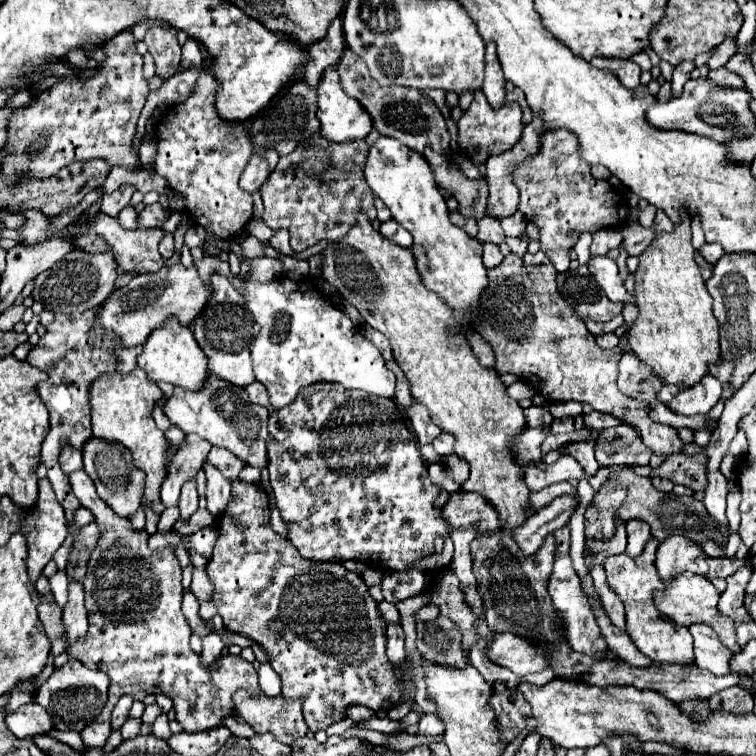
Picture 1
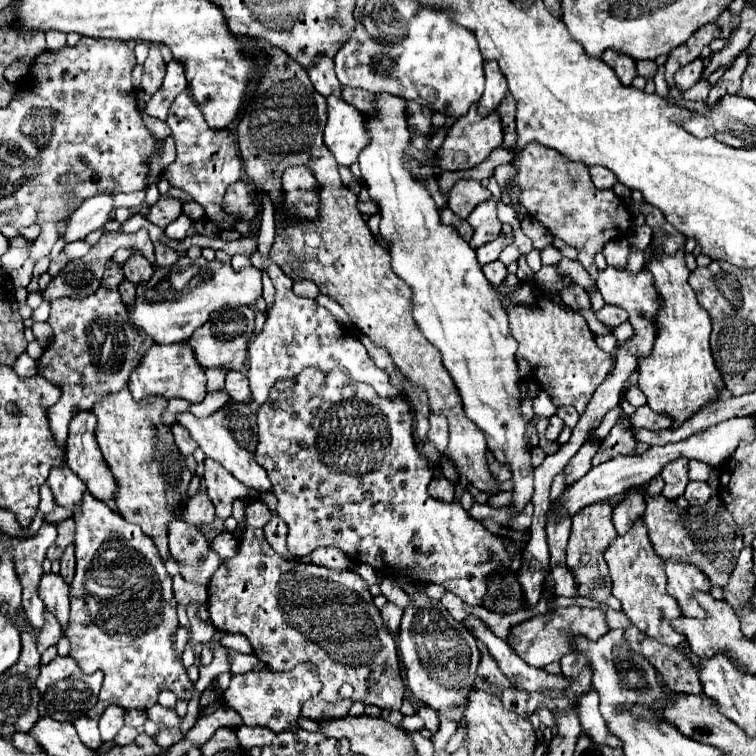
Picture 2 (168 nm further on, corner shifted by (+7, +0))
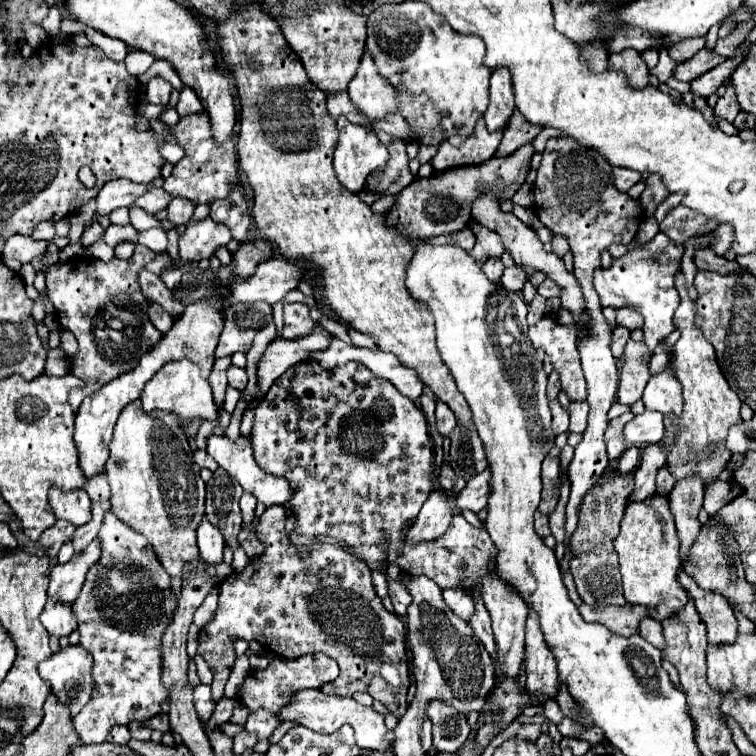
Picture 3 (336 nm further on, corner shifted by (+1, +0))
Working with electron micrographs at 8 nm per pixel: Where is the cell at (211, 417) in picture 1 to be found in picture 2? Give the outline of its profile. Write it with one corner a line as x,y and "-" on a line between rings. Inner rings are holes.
228,400
228,404
224,408
220,408
218,412
214,412
212,416
196,418
190,412
180,412
180,414
176,414
176,422
184,424
184,428
190,432
192,440
196,440
196,444
204,450
204,454
208,458
218,460
242,484
246,484
248,488
254,488
258,492
260,490
272,490
270,488
272,484
268,480
266,470
254,460
258,428
256,428
256,412
254,412
254,408
250,404

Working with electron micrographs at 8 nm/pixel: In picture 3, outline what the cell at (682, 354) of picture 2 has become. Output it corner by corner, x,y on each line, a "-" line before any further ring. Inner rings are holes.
680,272
676,276
676,288
680,292
680,306
674,314
674,326
680,330
682,338
674,346
672,356
672,372
682,384
682,396
684,396
684,408
678,418
672,420
672,416
664,416
666,426
666,438
674,438
672,444
668,444
668,470
676,480
684,480
688,476
700,476
704,486
718,480
720,472
728,466
732,454
728,448
724,448
724,440
728,434
728,428
734,424
740,424
740,398
736,392
728,386
726,378
720,372
720,366
716,362
716,354
712,344
700,334
700,328
694,324
696,318
696,304
688,298
686,286
684,286
684,274

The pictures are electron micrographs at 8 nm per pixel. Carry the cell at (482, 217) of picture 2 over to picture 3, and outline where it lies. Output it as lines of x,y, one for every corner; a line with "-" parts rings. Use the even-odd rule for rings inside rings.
472,224
472,232
476,236
476,246
470,250
470,256
476,260
476,264
484,264
484,260
496,256
500,258
504,254
504,246
500,242
500,236
490,232
488,228
480,224

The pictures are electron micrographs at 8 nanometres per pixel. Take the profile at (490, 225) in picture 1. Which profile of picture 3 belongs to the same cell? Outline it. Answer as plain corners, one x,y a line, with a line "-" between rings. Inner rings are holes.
490,258
482,268
484,268
484,274
488,276
488,280
492,280
494,284
500,284
500,276
504,272
504,266
502,266
500,258

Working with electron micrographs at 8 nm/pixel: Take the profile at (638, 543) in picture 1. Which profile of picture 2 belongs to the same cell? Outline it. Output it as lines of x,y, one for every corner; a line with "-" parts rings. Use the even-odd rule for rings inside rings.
632,490
626,494
626,498
622,502
618,502
614,506
612,522
614,522
618,536
624,536
632,528
634,518
640,518
644,514
644,508
646,508
644,494
636,494

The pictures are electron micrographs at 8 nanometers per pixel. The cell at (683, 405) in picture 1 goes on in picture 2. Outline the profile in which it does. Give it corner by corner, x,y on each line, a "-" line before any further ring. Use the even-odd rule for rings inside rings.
640,406
634,414
632,414
632,424
636,428
648,428
648,430
660,430
660,428
670,428
672,420
666,414
656,414
654,410
650,410
650,406

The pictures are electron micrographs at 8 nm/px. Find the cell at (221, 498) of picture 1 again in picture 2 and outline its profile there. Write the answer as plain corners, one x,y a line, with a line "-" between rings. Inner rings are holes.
200,490
196,496
192,496
184,508
184,516
190,524
198,526
202,522
210,524
214,520
214,504
208,498
206,490

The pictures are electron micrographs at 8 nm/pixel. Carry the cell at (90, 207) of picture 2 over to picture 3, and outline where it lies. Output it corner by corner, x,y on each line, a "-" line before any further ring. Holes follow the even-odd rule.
158,176
152,184
132,184
130,180
112,180
104,184
98,192
98,216
106,216
120,206
132,206
140,194
148,192
148,188
162,186
162,182
164,178

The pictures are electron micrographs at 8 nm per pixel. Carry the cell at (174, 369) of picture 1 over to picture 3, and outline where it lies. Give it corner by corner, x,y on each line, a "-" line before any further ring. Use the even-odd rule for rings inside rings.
180,360
180,362
168,362
144,388
142,392
142,408
144,412
152,410
164,410
178,416
178,422
190,422
194,418
202,418
204,422
218,420
218,406
212,398
212,388
208,380
200,378
200,368
194,362

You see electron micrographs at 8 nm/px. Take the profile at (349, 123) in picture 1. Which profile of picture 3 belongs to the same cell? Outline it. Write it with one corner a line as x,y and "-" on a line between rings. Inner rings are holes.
340,118
338,120
338,130
340,130
340,138
338,138
338,144
336,144
336,152
334,152
334,170
336,170
336,176
340,180
340,184
344,184
344,188
348,188
350,192
358,194
362,190
366,190
366,178
378,170
384,170
390,156
388,156
388,150
384,144
380,144
374,136
374,132
364,126
356,126
356,124
350,124
348,120

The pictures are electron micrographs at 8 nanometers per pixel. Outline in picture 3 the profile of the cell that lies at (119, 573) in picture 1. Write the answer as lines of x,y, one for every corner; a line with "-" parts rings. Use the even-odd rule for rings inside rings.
108,512
104,516
98,538
102,546
102,556
90,568
84,588
74,602
74,612
80,630
80,644
94,658
92,678
96,680
96,692
92,692
92,700
74,716
74,728
84,744
104,742
114,724
144,722
160,712
160,704
168,698
168,690
162,686
160,680
160,670
162,670
160,640
162,640
162,632
172,622
176,608
176,596
170,592
170,576
164,572
152,546
144,540
142,534
134,532
132,528
122,524
112,512

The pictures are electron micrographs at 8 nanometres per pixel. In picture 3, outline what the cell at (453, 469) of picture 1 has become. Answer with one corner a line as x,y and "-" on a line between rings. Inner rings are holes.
432,492
408,532
408,544
420,544
424,540
440,538
448,530
448,524
452,520
452,508
454,502
450,496

